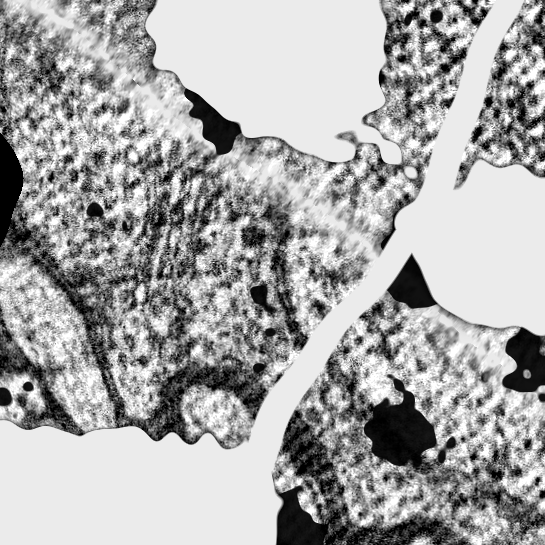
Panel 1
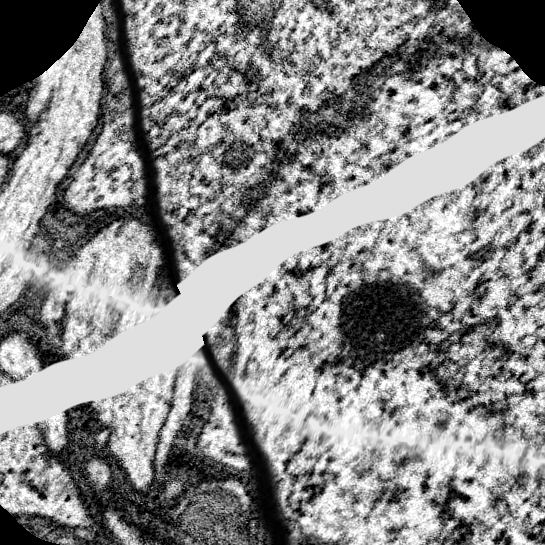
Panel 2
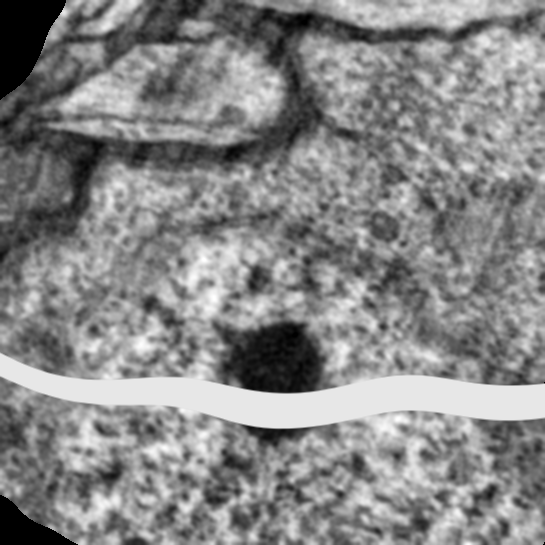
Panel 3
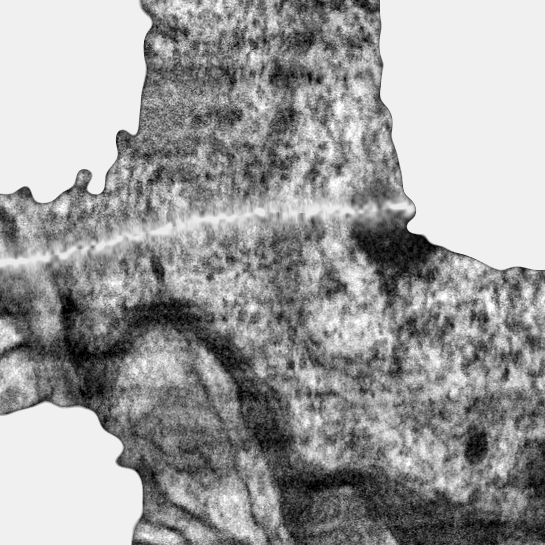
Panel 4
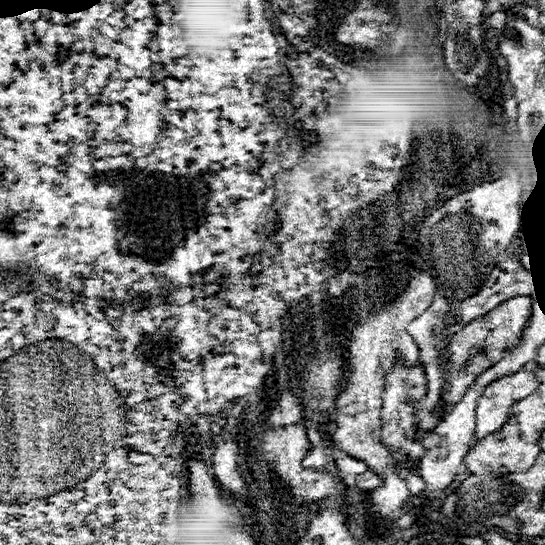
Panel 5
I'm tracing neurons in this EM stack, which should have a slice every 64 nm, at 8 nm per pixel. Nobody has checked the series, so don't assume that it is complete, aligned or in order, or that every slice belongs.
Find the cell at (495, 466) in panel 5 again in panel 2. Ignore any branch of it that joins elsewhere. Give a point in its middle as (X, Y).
(21, 478)

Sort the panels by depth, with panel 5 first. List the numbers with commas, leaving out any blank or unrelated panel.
5, 4, 3, 2, 1

